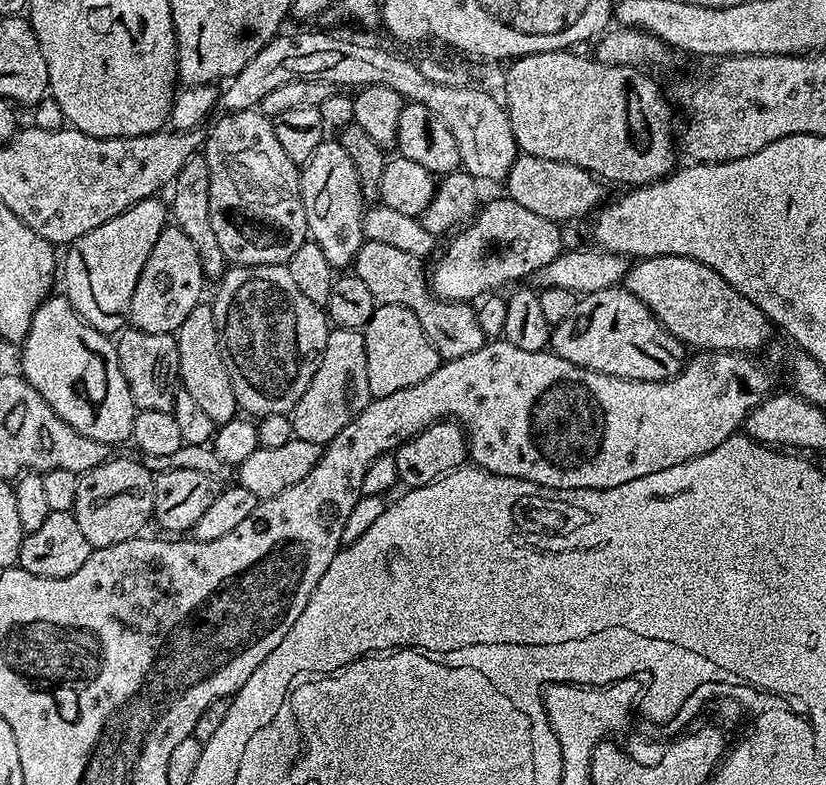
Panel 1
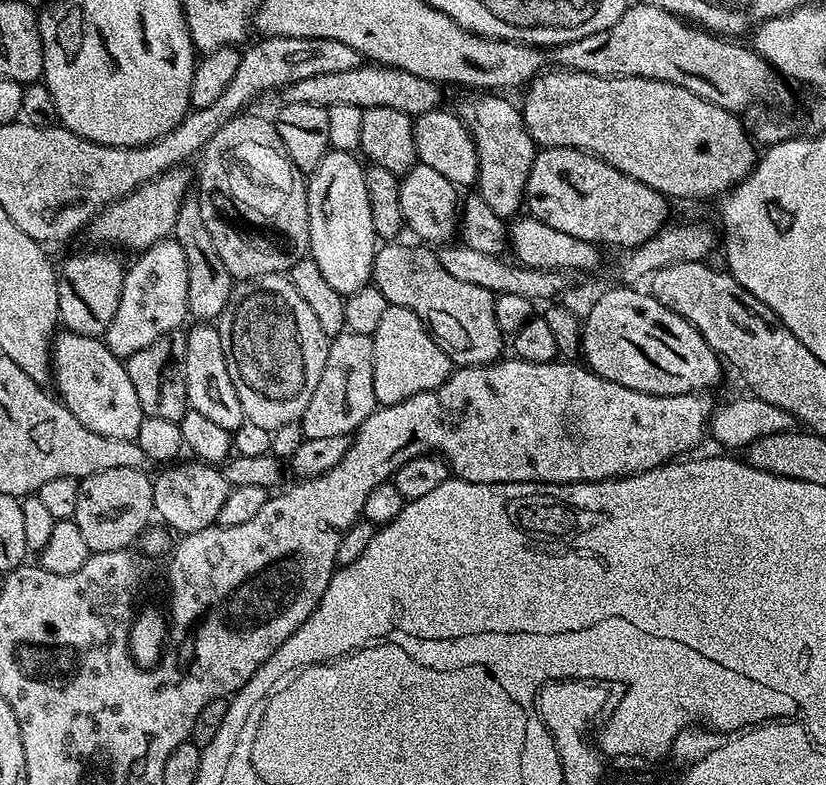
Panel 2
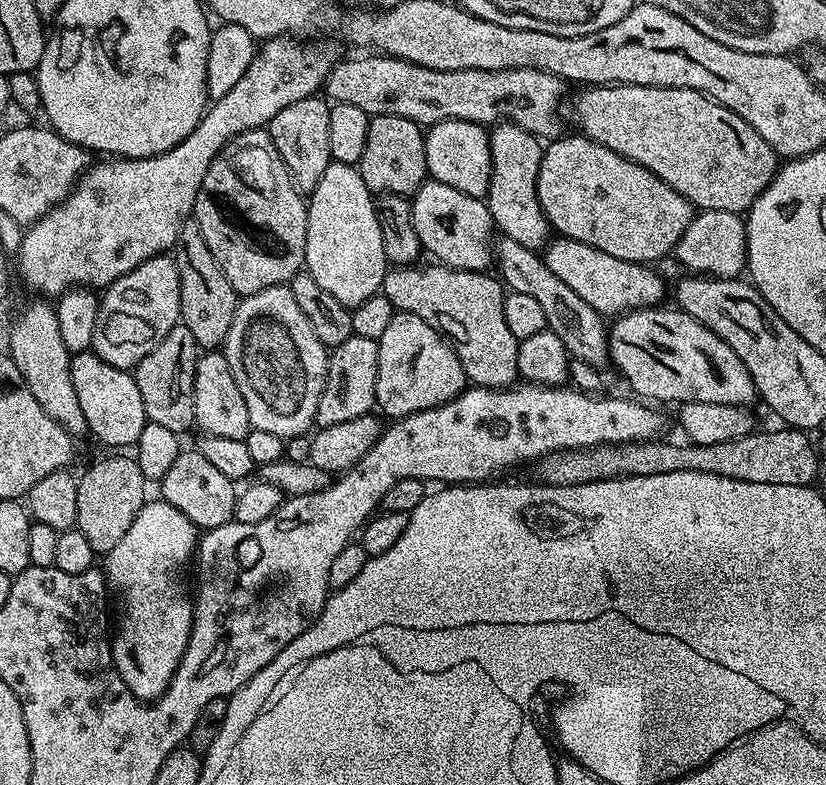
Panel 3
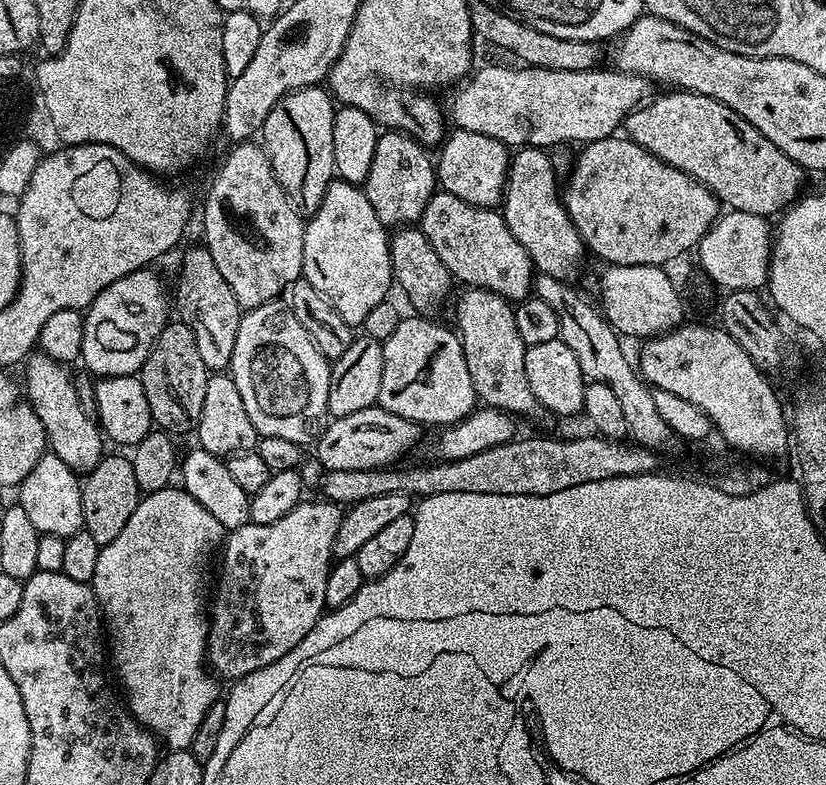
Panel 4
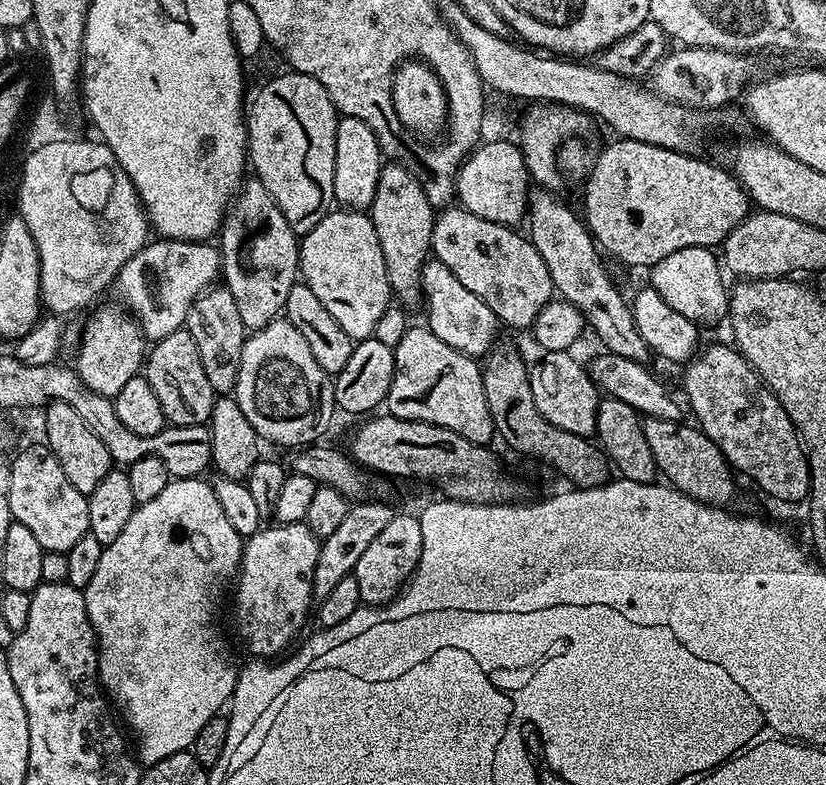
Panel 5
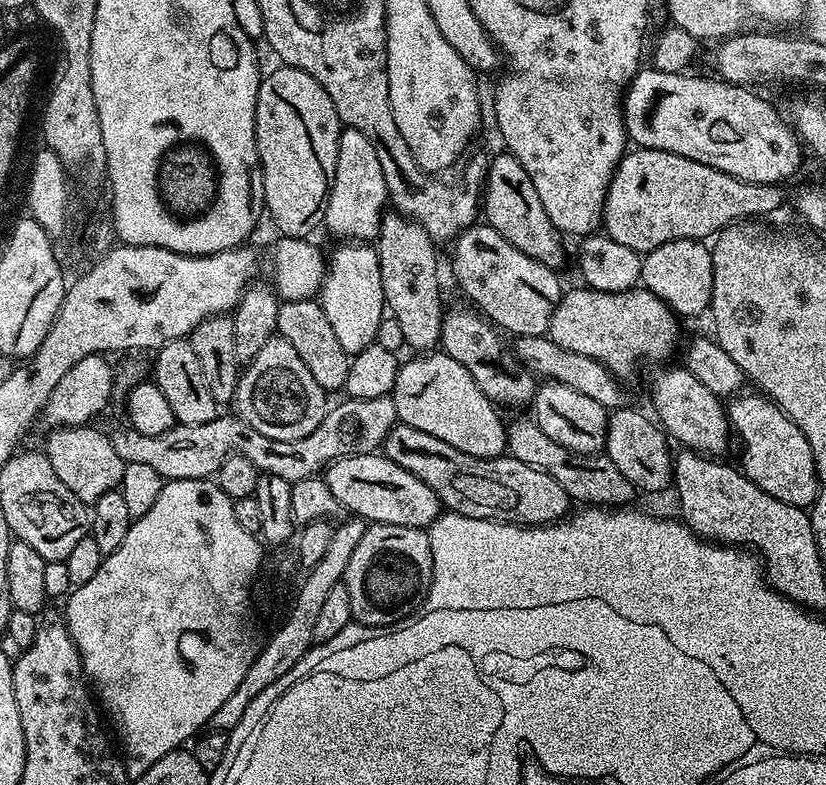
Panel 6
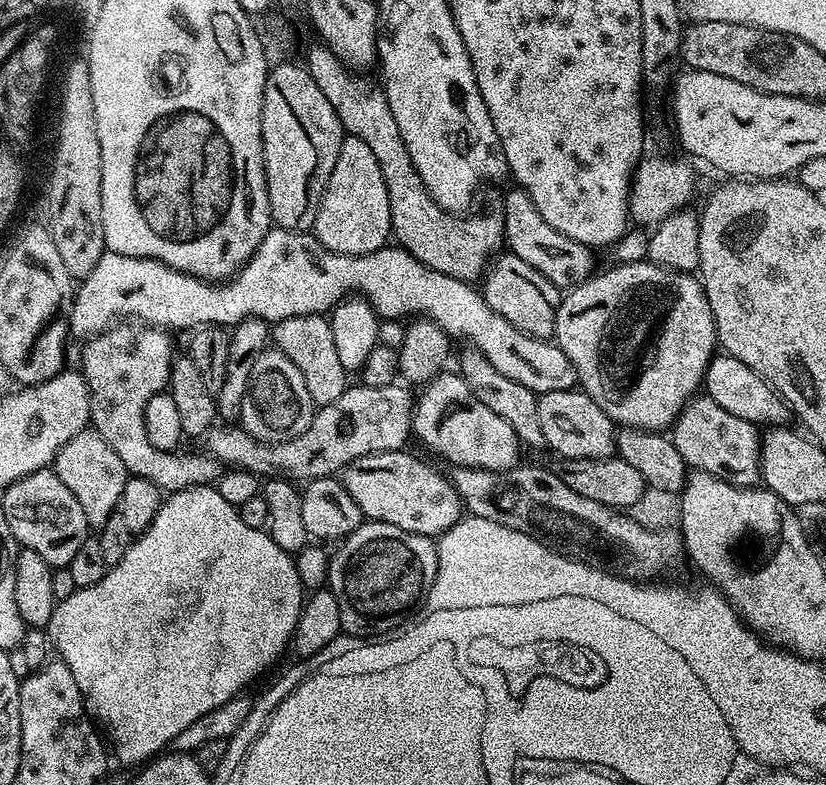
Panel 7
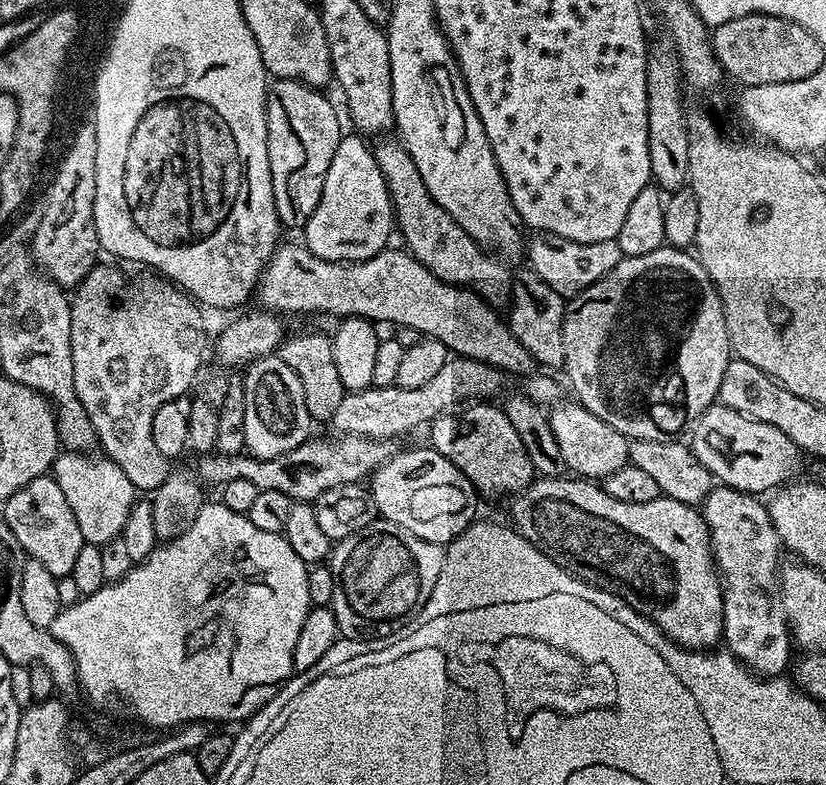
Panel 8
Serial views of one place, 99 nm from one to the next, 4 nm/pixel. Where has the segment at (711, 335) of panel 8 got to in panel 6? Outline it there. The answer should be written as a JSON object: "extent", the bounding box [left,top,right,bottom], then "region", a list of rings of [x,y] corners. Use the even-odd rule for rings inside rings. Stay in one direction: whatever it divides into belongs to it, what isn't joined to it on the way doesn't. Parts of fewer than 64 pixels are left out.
{"extent":[548,286,681,382],"region":[[[587,286],[579,287],[573,292],[565,291],[556,303],[556,309],[550,318],[548,339],[566,350],[574,350],[574,354],[586,354],[586,358],[602,362],[621,382],[627,382],[639,370],[640,364],[647,360],[664,362],[671,357],[668,355],[675,350],[676,343],[680,340],[681,321],[667,301],[643,286],[630,288],[625,292],[599,292]]]}

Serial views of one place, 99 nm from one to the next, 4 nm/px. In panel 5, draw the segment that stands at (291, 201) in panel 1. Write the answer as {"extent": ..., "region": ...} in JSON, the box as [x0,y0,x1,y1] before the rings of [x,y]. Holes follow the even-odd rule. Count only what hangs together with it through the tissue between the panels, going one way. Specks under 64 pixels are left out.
{"extent":[218,179,300,330],"region":[[[245,179],[237,191],[220,224],[218,247],[222,280],[230,294],[234,294],[245,329],[255,330],[277,319],[283,313],[286,298],[290,298],[290,290],[298,282],[300,240],[260,180]]]}

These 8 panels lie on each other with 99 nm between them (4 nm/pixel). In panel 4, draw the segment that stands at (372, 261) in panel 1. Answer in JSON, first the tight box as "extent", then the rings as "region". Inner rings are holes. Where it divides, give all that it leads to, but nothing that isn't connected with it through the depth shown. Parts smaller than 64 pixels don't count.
{"extent":[454,287,550,423],"region":[[[465,287],[463,291],[460,297],[455,297],[454,328],[466,354],[466,370],[470,370],[470,382],[474,382],[477,401],[509,412],[513,418],[537,415],[538,423],[546,423],[550,419],[549,413],[541,409],[526,378],[526,346],[522,342],[522,334],[518,334],[515,307],[485,288]]]}

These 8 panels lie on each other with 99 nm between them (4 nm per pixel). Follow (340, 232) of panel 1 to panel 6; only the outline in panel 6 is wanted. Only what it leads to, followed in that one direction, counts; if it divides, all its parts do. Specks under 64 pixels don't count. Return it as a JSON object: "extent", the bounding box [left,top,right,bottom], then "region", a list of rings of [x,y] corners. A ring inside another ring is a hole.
{"extent":[318,242,386,357],"region":[[[344,242],[339,245],[326,260],[326,271],[324,282],[320,285],[318,299],[322,310],[326,310],[326,319],[330,322],[330,327],[334,330],[338,342],[342,345],[342,350],[346,350],[349,357],[357,356],[366,346],[376,342],[378,334],[378,322],[386,314],[386,301],[382,290],[382,274],[380,273],[380,263],[375,247],[364,242]]]}

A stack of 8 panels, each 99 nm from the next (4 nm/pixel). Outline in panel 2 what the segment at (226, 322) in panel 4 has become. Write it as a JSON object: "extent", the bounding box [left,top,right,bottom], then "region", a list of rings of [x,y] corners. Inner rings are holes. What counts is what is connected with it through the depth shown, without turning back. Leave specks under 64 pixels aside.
{"extent":[172,195,234,322],"region":[[[199,195],[185,196],[172,227],[172,236],[178,246],[182,246],[182,254],[186,254],[186,298],[189,317],[196,322],[219,321],[222,310],[226,310],[226,302],[230,302],[234,281],[230,270],[226,270],[210,233],[206,231]]]}

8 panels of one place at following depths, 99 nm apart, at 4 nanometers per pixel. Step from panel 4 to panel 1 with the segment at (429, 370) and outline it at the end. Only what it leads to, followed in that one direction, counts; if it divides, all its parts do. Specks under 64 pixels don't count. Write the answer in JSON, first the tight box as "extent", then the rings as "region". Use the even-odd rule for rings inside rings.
{"extent":[362,306,442,398],"region":[[[377,306],[362,331],[366,342],[366,378],[370,381],[370,394],[374,398],[386,398],[386,394],[394,394],[394,390],[406,390],[406,386],[430,378],[442,363],[435,346],[422,330],[422,322],[418,322],[416,315],[406,310],[406,306]]]}

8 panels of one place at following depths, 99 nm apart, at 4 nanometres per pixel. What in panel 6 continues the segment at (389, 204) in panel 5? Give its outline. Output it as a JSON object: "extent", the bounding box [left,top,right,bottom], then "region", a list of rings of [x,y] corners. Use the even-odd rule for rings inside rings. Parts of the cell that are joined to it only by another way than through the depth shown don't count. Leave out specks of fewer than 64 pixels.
{"extent":[374,210,446,354],"region":[[[388,210],[380,219],[380,233],[376,235],[374,247],[380,263],[386,308],[394,318],[398,318],[398,326],[402,329],[405,345],[409,349],[412,347],[411,351],[416,354],[424,354],[435,349],[440,343],[442,322],[446,311],[446,304],[440,301],[440,272],[436,269],[437,245],[417,220],[402,216],[395,210]]]}

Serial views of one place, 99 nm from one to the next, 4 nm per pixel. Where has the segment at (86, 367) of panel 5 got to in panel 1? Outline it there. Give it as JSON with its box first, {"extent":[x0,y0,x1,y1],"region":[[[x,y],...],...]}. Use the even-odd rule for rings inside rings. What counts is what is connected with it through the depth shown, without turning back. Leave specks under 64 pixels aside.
{"extent":[128,226,206,334],"region":[[[166,226],[162,234],[158,234],[158,242],[154,242],[154,250],[150,250],[150,258],[146,258],[146,266],[142,266],[142,274],[138,278],[138,286],[134,286],[134,298],[130,298],[128,320],[131,327],[140,328],[144,332],[170,332],[175,334],[186,322],[186,314],[201,303],[206,281],[202,262],[198,258],[198,250],[194,250],[194,242],[182,234],[175,226]]]}

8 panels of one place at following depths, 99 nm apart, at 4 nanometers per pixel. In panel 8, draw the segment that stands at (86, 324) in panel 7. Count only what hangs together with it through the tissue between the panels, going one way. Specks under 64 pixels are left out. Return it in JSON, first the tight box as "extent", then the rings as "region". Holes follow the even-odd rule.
{"extent":[254,242,534,377],"region":[[[300,242],[281,243],[268,259],[268,265],[260,276],[254,293],[255,299],[260,299],[259,307],[269,313],[325,312],[328,316],[336,316],[335,318],[358,316],[379,322],[381,325],[384,323],[392,324],[391,326],[410,326],[418,330],[421,337],[442,342],[449,353],[465,360],[477,360],[492,368],[499,368],[505,374],[513,372],[516,376],[521,375],[520,377],[533,371],[534,361],[526,346],[522,346],[522,342],[514,338],[511,328],[502,319],[501,313],[500,316],[496,313],[499,311],[493,305],[470,288],[460,288],[456,284],[442,282],[437,276],[430,274],[430,270],[426,270],[422,262],[415,260],[411,252],[397,248],[389,246],[365,260],[341,262],[318,258]]]}

